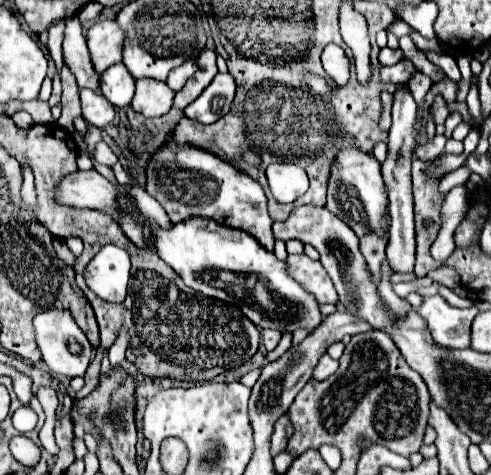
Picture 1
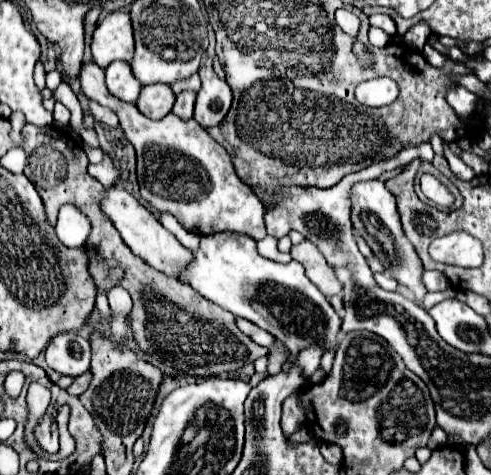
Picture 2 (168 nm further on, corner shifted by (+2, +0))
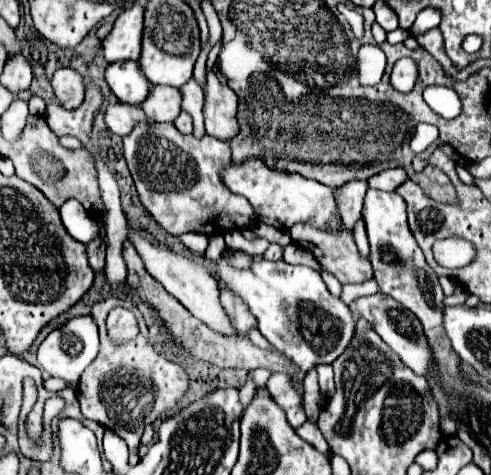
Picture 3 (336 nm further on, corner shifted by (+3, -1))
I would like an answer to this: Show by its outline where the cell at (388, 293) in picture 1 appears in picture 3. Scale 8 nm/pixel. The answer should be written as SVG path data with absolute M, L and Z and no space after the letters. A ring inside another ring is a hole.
M350 181L346 185L340 187L340 215L342 215L342 223L346 227L348 233L354 231L354 225L360 219L360 211L362 211L362 199L364 193L368 189L366 181Z

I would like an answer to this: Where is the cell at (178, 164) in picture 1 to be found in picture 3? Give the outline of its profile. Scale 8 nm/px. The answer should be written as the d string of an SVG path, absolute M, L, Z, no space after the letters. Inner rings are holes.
M148 123L136 125L136 129L124 137L124 157L136 183L140 203L168 233L182 235L194 231L212 237L212 233L226 235L228 231L246 229L256 223L252 205L226 189L220 177L220 171L230 163L230 147L226 141L210 135L202 139L182 135L174 129L174 123ZM218 215L228 223L218 223Z

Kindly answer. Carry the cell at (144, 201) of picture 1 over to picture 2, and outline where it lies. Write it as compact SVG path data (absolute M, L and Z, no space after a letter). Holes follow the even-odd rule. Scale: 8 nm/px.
M161 214L161 224L185 246L185 248L189 248L189 250L195 250L197 246L199 246L199 240L201 240L201 236L197 236L197 234L193 234L193 232L187 232L171 214Z

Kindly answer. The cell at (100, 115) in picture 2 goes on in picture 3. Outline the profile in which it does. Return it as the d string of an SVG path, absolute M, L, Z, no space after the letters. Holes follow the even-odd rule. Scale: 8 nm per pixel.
M116 103L116 105L108 105L106 113L104 113L104 123L108 125L108 129L116 135L128 135L132 131L132 127L140 121L148 121L148 117L144 115L144 111L138 105L124 105L124 103Z

